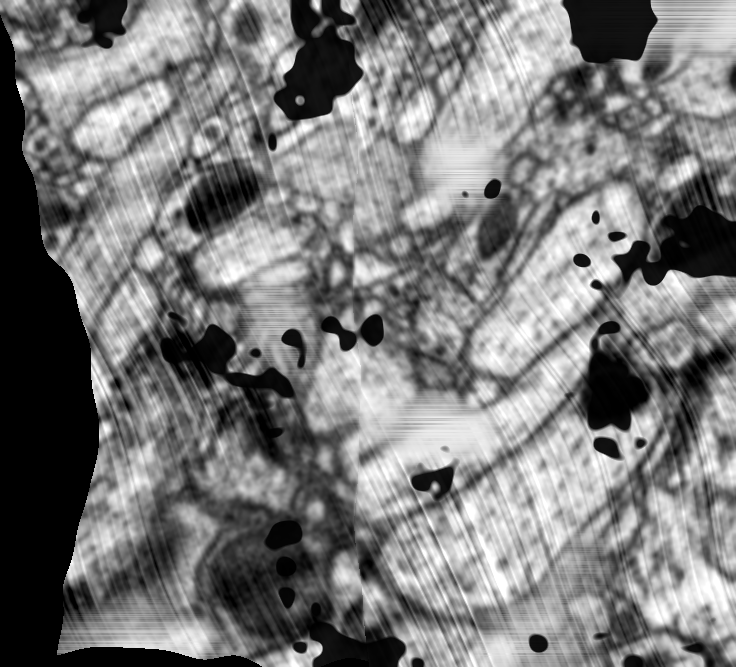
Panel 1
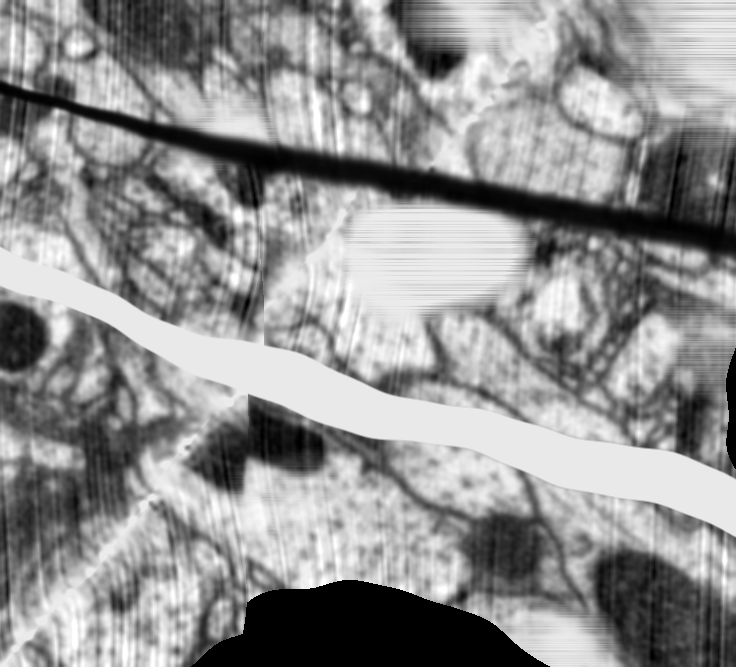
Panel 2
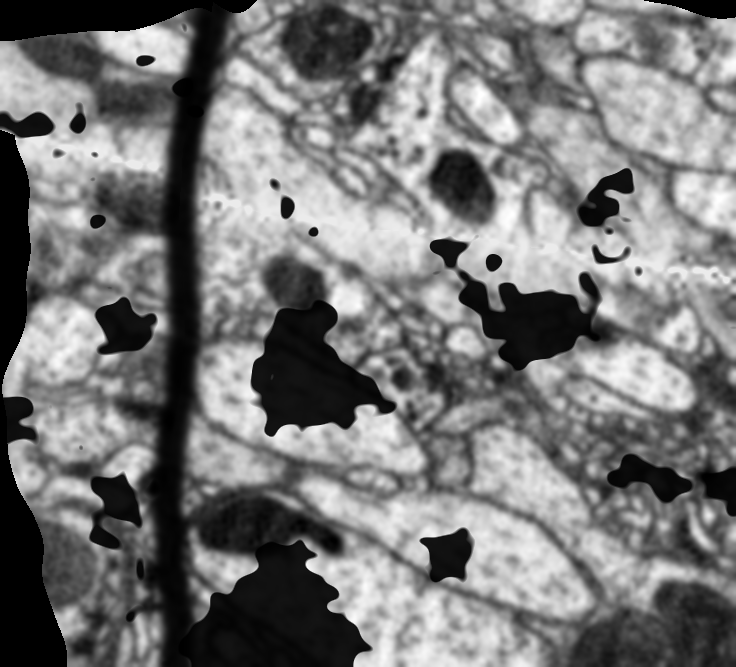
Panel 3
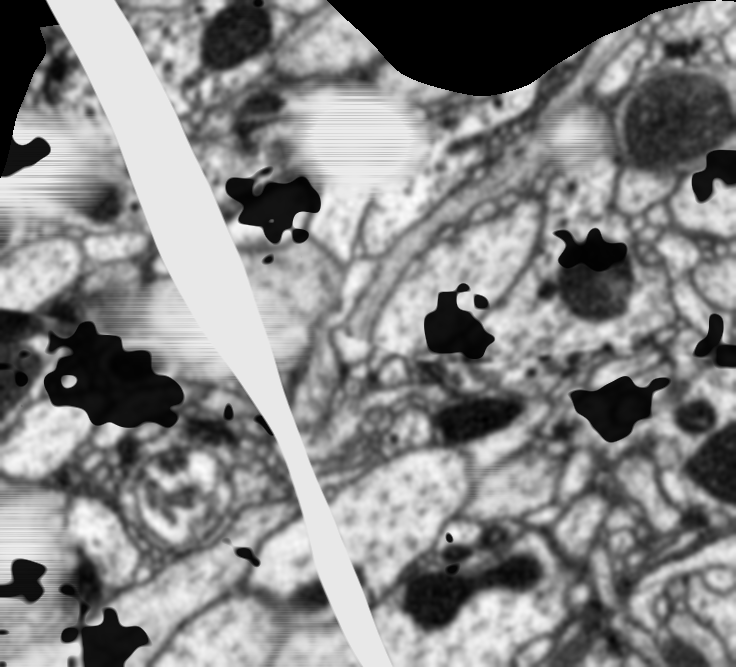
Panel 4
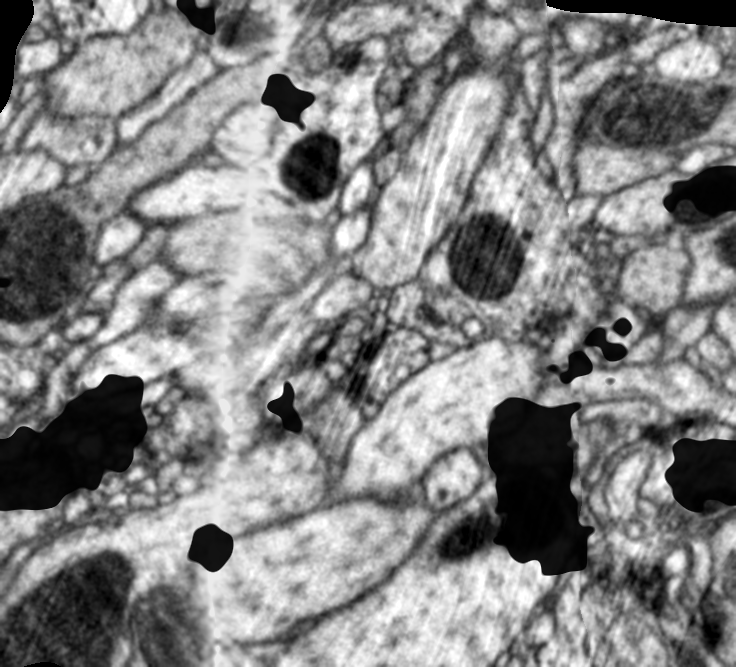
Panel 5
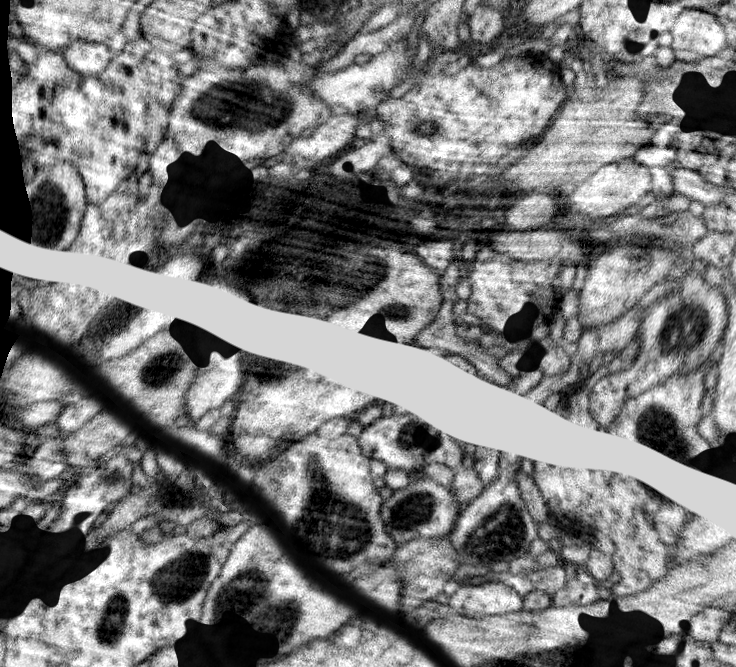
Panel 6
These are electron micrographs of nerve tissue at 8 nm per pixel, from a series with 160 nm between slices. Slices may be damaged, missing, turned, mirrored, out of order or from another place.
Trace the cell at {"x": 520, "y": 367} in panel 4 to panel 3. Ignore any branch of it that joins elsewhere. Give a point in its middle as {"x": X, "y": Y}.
{"x": 238, "y": 258}

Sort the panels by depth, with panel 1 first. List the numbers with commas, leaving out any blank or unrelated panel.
1, 3, 5, 2, 4, 6

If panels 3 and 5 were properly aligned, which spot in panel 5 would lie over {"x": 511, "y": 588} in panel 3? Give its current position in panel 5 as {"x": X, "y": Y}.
{"x": 278, "y": 605}

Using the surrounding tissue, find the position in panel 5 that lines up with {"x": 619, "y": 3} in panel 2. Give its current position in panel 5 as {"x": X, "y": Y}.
{"x": 154, "y": 93}

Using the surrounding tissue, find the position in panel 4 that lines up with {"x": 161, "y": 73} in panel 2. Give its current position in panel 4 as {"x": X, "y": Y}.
{"x": 677, "y": 166}

